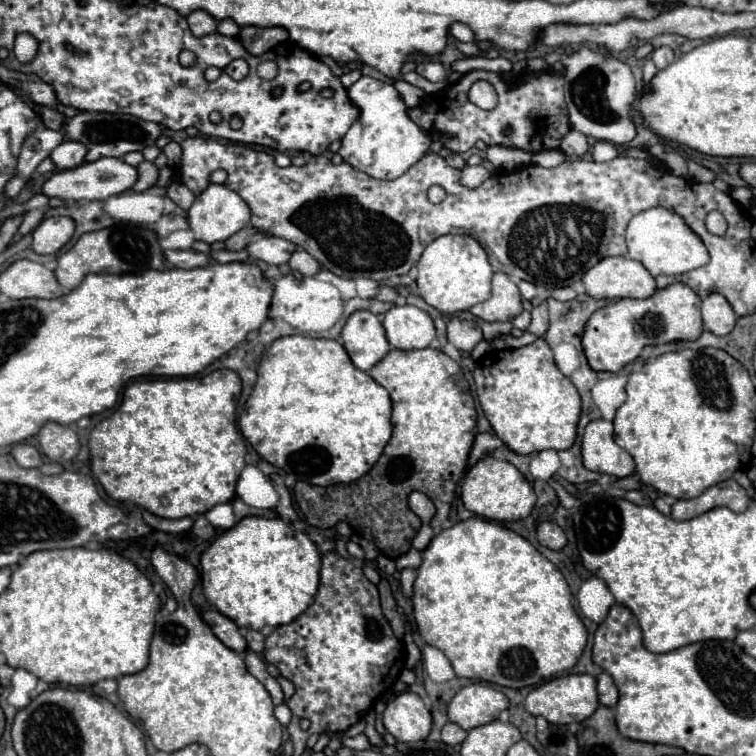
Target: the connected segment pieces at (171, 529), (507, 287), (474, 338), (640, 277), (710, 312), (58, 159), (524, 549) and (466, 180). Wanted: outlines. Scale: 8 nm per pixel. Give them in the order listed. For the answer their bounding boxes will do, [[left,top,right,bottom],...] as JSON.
[[143,511,193,535],[469,273,521,321],[447,317,483,351],[583,257,655,299],[701,293,735,335],[51,141,87,169],[411,517,587,687],[461,165,491,187]]

